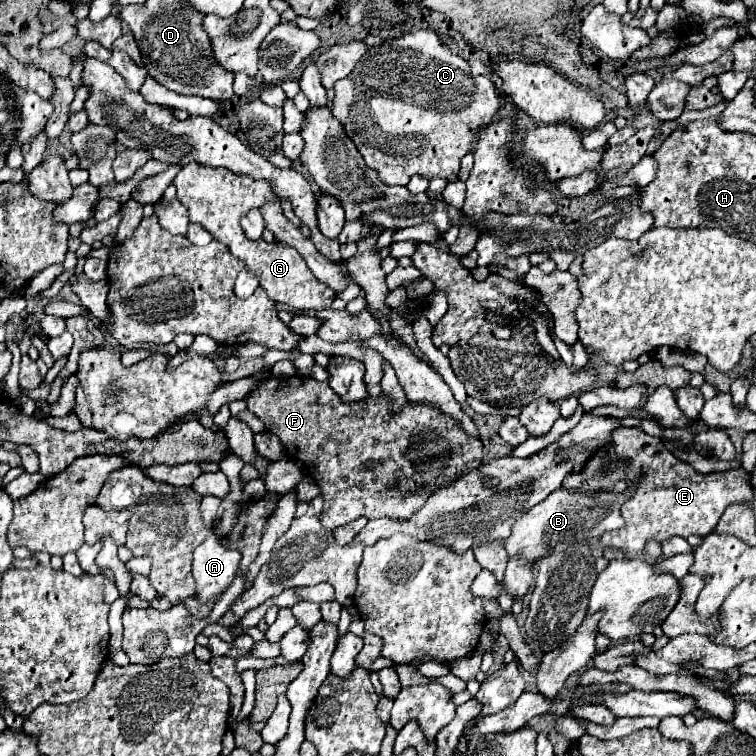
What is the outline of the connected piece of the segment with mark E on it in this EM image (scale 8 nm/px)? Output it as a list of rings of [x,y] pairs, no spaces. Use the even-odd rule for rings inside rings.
[[[624,426],[612,432],[610,444],[602,446],[596,454],[592,454],[580,472],[566,476],[560,488],[572,492],[576,490],[582,494],[596,494],[608,490],[624,494],[632,490],[634,494],[628,496],[620,506],[626,528],[604,532],[598,538],[600,546],[620,548],[630,554],[644,552],[646,542],[650,540],[662,544],[672,536],[708,536],[730,504],[750,506],[754,502],[750,474],[744,468],[700,474],[688,462],[678,460],[660,438],[654,438],[640,428]],[[594,460],[602,462],[602,468],[598,472],[594,472]]]

